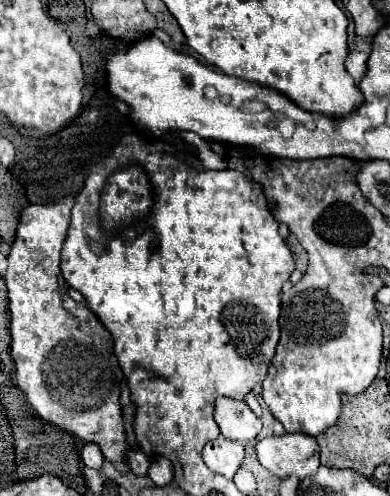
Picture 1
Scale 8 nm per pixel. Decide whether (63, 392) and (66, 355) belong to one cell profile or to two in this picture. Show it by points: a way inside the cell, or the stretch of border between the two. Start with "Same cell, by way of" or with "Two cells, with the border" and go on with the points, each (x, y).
Same cell, by way of (64, 374)

